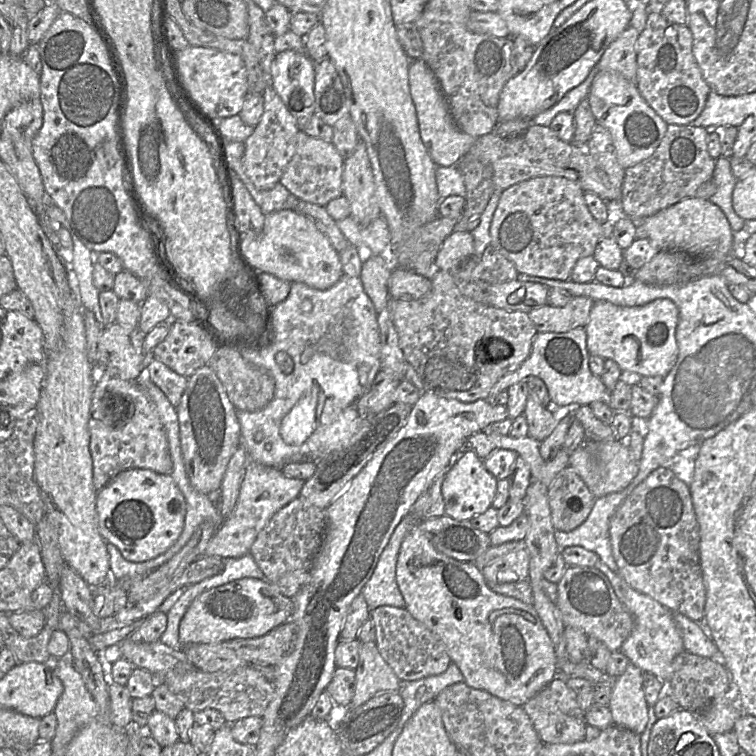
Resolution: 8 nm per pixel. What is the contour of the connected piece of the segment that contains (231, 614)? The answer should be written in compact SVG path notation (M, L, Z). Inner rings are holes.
M242 578L212 588L199 595L189 606L179 625L179 641L182 649L188 644L216 644L236 638L260 637L287 622L294 610L291 598L283 595L279 588L267 580Z

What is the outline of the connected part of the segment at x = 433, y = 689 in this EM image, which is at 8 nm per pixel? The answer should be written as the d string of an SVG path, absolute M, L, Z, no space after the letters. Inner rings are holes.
M453 662L441 674L428 676L416 681L402 683L400 681L398 693L403 699L404 707L397 728L403 728L422 704L433 701L444 688L463 681L463 674Z

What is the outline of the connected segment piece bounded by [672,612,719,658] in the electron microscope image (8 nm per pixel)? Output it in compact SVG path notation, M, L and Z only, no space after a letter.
M672 612L672 615L680 630L685 651L706 658L719 656L716 644L699 623L677 612Z

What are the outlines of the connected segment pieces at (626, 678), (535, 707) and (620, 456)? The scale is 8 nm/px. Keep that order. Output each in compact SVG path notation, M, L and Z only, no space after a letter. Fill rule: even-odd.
M629 663L612 684L609 703L613 724L641 734L648 723L648 704L643 688L643 671Z
M556 676L522 707L543 743L572 744L585 739L588 725L585 713L578 704L578 695L567 686L562 676Z
M586 439L569 456L571 467L584 481L595 498L625 489L639 471L639 462L633 460L626 441L596 441Z

